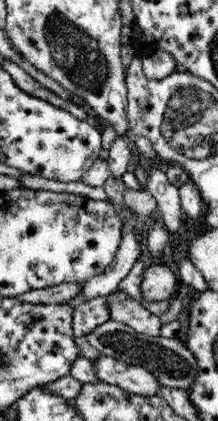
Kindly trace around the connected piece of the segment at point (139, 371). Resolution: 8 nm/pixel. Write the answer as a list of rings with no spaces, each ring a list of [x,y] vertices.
[[[104,355],[97,356],[90,363],[93,364],[96,379],[99,381],[143,396],[159,394],[156,377],[138,365]]]

